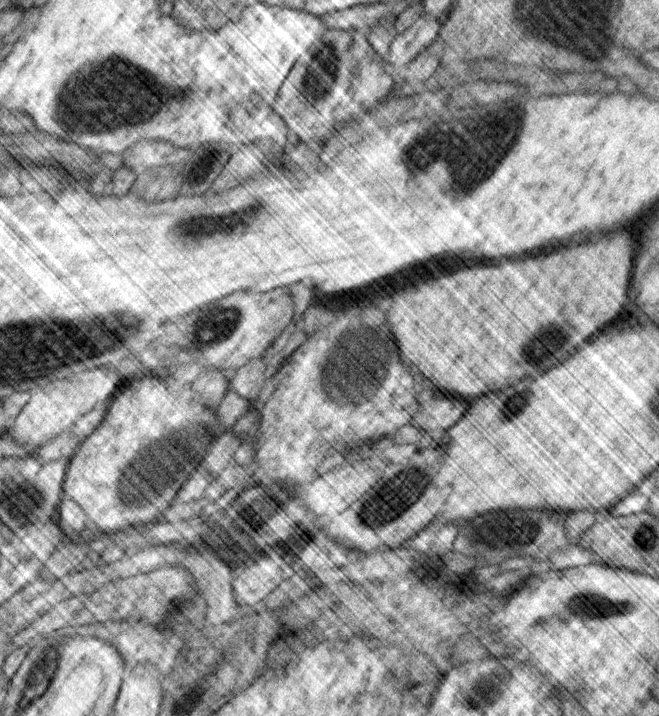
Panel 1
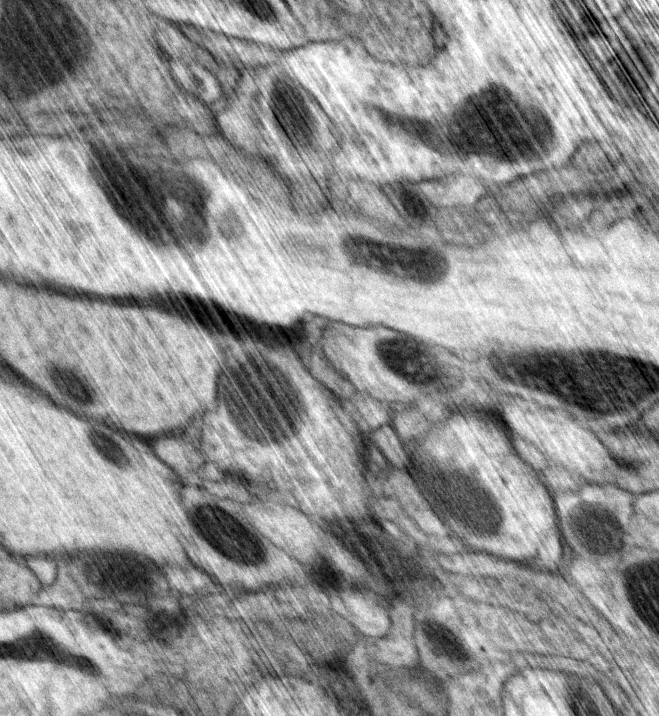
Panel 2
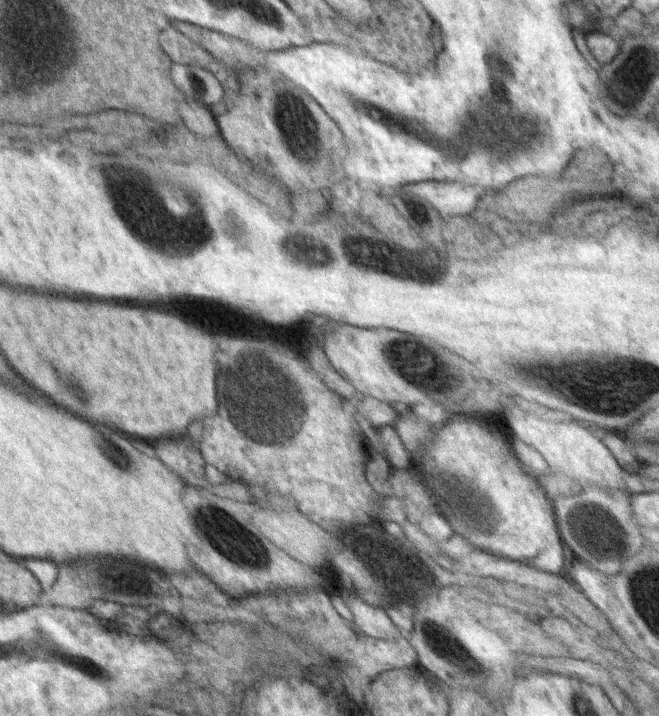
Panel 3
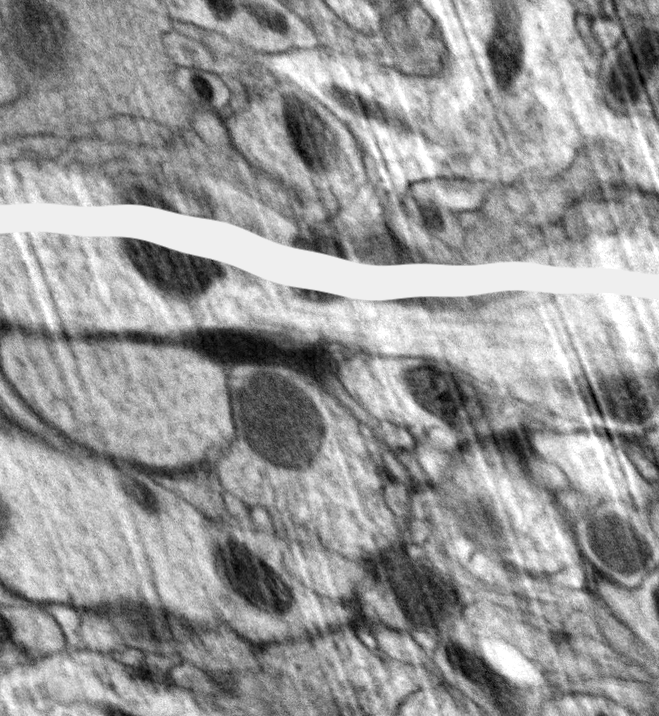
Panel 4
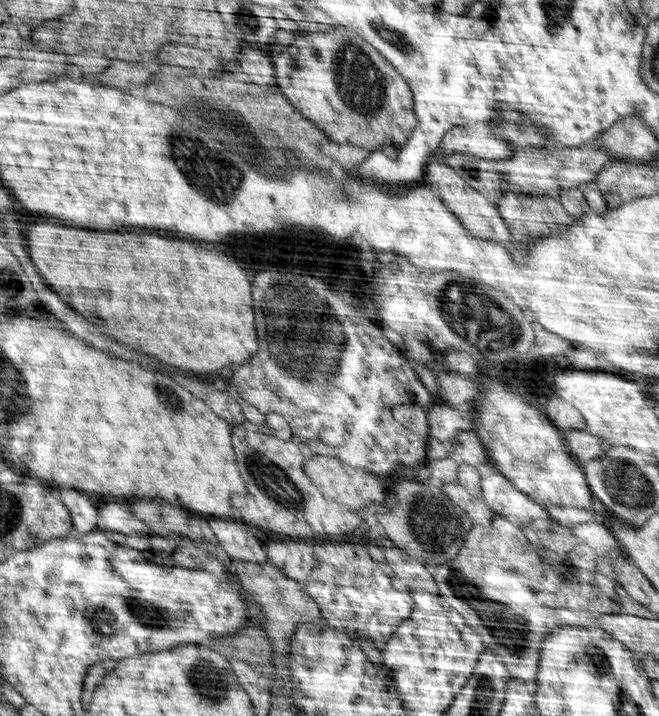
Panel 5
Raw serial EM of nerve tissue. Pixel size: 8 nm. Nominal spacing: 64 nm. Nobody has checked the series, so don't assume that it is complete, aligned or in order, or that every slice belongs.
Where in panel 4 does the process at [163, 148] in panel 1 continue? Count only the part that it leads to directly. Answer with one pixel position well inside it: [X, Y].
[459, 197]

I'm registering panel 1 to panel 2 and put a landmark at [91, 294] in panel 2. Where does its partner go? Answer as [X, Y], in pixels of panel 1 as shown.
[522, 255]

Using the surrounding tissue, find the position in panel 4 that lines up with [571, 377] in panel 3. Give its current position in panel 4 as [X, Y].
[586, 388]

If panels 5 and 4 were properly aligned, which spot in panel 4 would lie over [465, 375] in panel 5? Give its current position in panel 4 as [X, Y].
[446, 454]

